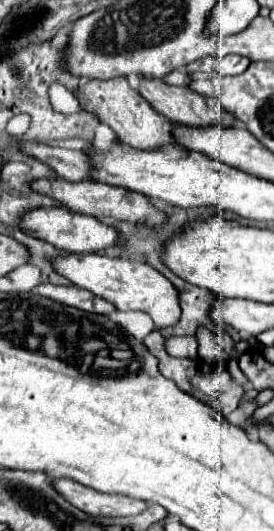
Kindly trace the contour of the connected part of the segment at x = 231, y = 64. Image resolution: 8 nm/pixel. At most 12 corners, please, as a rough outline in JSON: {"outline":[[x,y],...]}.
{"outline":[[230,54],[215,61],[219,75],[239,75],[249,67],[247,57]]}

